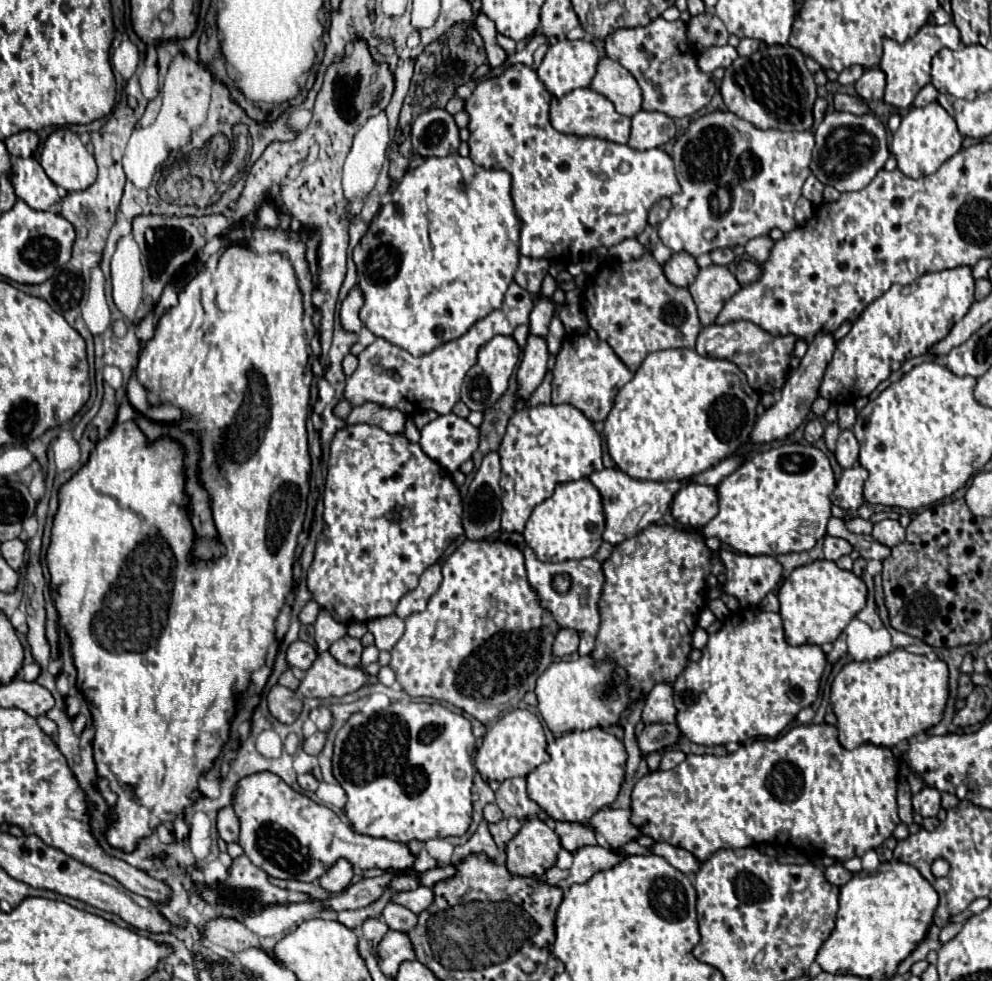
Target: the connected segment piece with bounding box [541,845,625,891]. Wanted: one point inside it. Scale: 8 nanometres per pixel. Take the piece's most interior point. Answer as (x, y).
(588, 860)

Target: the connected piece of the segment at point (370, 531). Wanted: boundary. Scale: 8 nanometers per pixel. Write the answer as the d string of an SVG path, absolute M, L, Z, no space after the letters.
M353 425L353 427L343 427L337 431L337 435L333 437L331 443L331 459L329 459L329 471L327 471L327 479L325 479L325 493L323 493L323 501L325 501L325 511L323 511L323 529L317 537L317 549L315 549L315 559L307 571L307 589L311 591L313 599L319 603L319 607L327 609L333 613L333 617L345 625L349 623L369 623L371 619L377 617L387 617L395 613L395 607L399 603L399 599L413 591L417 587L417 581L421 577L421 573L435 565L437 559L445 553L445 549L451 545L453 539L457 539L459 535L463 535L461 531L461 497L459 497L459 489L455 487L451 473L445 471L437 461L429 459L421 447L417 443L409 443L405 439L405 435L389 435L387 431L383 431L381 427L375 425Z

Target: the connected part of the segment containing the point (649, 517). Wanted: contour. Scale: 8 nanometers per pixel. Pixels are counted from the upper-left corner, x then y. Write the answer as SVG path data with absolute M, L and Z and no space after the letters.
M603 469L603 471L595 471L591 477L591 483L599 489L601 497L603 497L603 507L605 507L605 517L607 517L607 527L603 533L603 541L617 545L621 541L625 541L629 535L623 533L623 521L627 519L627 515L631 515L633 511L641 509L641 517L637 521L637 531L643 531L645 527L649 527L649 523L657 523L665 511L669 509L669 503L673 501L673 495L681 489L681 481L665 481L665 483L655 483L655 481L637 481L631 479L627 473L623 473L621 469Z

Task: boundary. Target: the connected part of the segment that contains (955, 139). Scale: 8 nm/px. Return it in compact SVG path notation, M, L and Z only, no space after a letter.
M929 103L925 107L911 107L903 119L899 129L891 137L891 153L897 159L899 169L907 177L921 177L935 173L949 157L953 157L961 149L961 133L957 131L955 119L937 103Z

